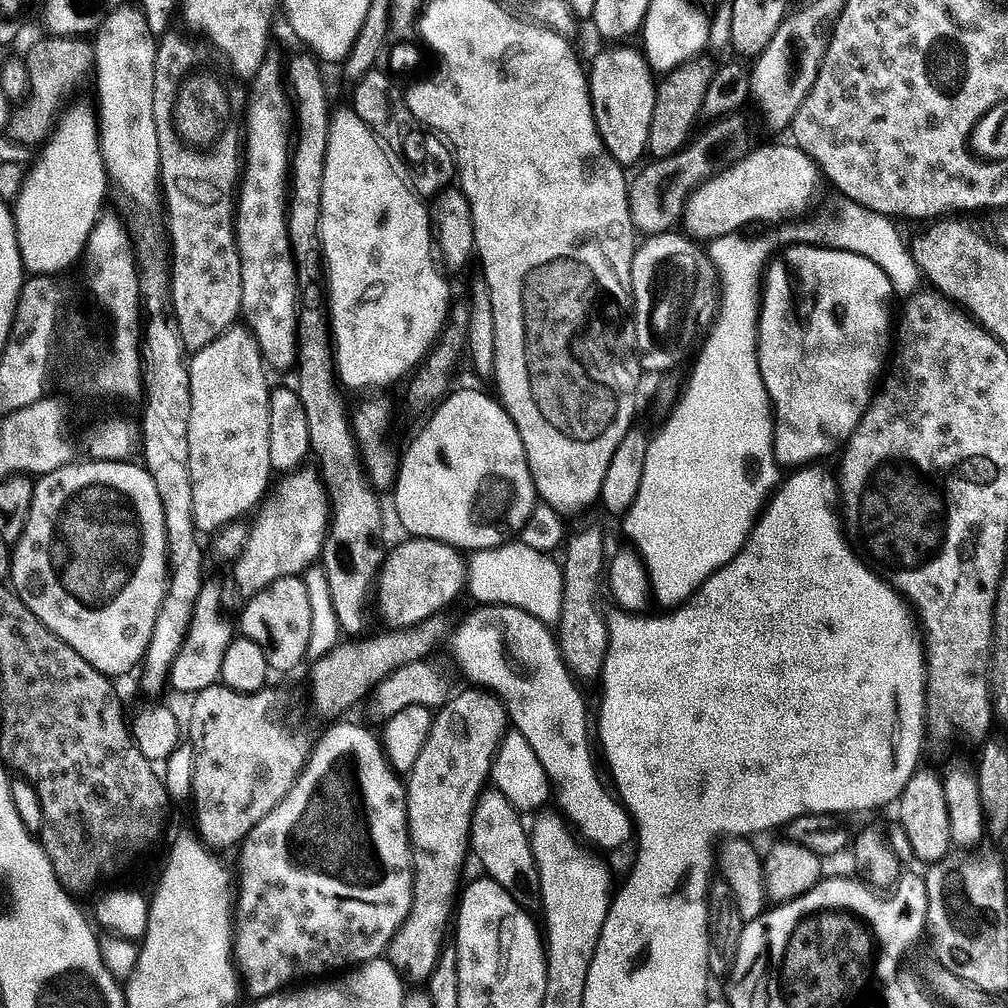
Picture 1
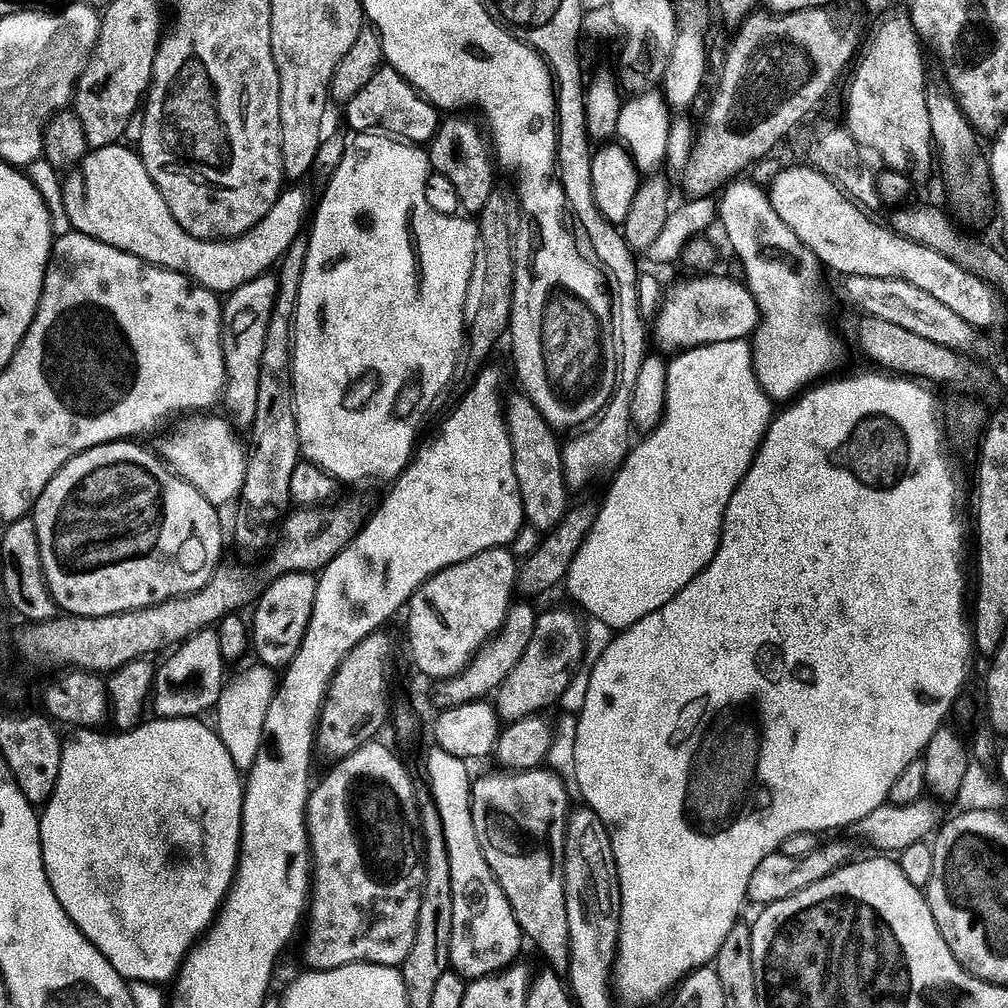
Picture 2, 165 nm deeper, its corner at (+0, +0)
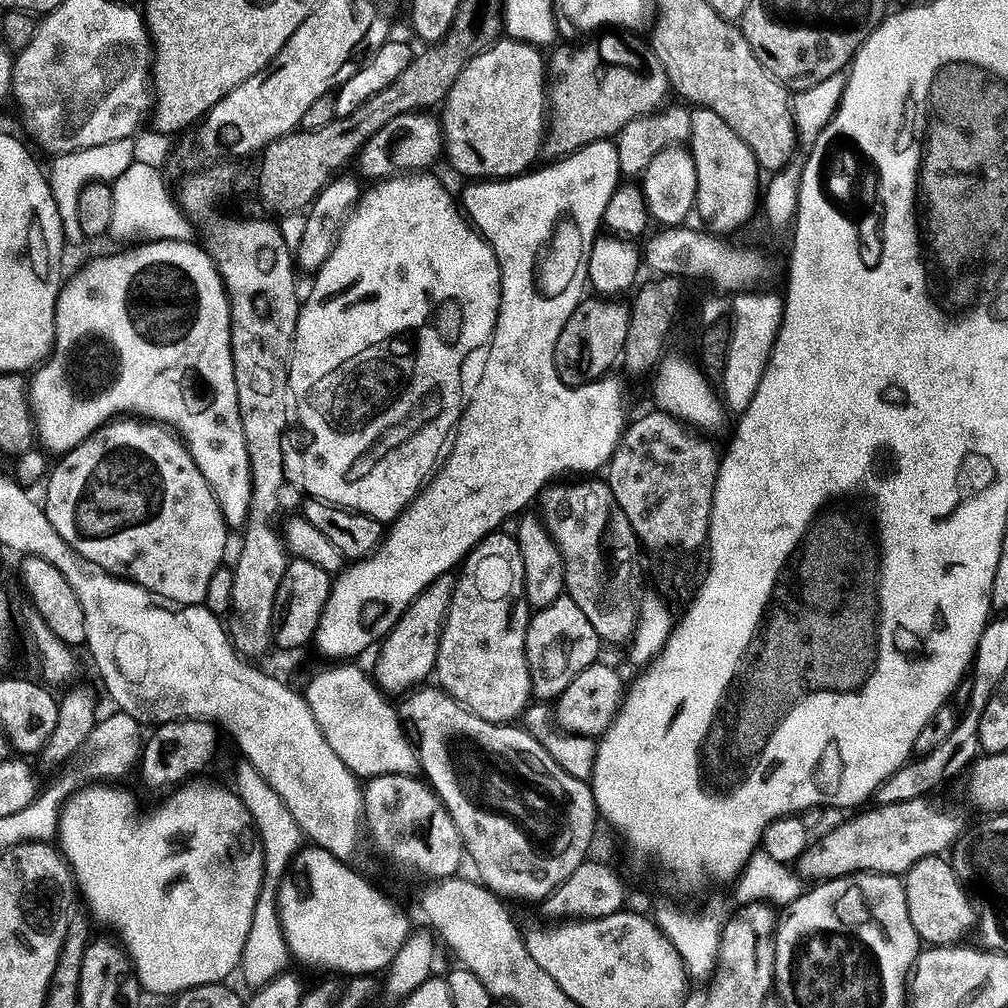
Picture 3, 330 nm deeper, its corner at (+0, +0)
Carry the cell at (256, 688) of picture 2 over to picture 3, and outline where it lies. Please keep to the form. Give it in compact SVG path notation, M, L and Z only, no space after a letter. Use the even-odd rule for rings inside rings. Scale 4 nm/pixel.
M247 762L240 764L236 772L234 788L255 823L260 841L263 842L264 854L262 890L259 892L258 903L254 910L250 937L247 938L246 949L243 950L240 975L242 974L252 990L259 990L285 975L289 971L290 962L292 963L292 955L281 928L280 890L293 860L303 851L306 837L298 826L297 820L290 814L284 799L258 774L258 770L254 770L252 764Z

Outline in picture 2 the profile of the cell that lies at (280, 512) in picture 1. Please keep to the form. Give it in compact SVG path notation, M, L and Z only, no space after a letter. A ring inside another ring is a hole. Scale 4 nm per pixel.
M205 630L191 636L171 653L172 658L159 665L154 676L154 691L150 696L150 708L158 720L190 720L203 717L203 712L210 713L217 707L226 679L224 668L226 662L222 658L222 650L218 642L218 631Z

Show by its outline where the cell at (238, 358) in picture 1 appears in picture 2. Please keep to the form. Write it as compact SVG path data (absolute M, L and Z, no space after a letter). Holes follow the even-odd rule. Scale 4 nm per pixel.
M275 275L259 276L254 278L254 282L246 282L246 286L231 293L222 304L224 361L228 375L222 404L223 407L228 407L227 415L234 421L235 427L240 430L242 428L251 429L254 418L258 414L258 378L260 377L262 350L266 350L266 334L270 330L279 289L280 282Z

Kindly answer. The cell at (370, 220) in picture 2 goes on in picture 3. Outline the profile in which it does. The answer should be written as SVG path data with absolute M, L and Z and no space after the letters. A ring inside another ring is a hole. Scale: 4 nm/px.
M405 174L403 176L393 176L391 179L373 183L372 189L365 191L361 195L360 203L348 213L348 219L345 220L343 228L340 230L336 242L334 254L320 267L320 271L315 273L312 284L312 293L306 296L300 309L298 326L296 327L296 345L292 348L292 358L288 366L288 387L290 389L291 399L294 401L294 416L300 419L302 427L308 431L308 436L312 441L308 444L308 449L304 452L304 488L309 497L314 500L322 500L327 504L336 505L338 508L347 509L349 512L360 513L369 516L374 520L381 522L394 522L397 518L412 505L412 501L424 491L426 485L433 479L450 441L459 425L461 415L466 407L466 396L460 391L464 388L464 363L475 354L476 351L483 349L489 343L496 329L498 314L500 313L500 267L498 258L494 250L489 246L487 240L472 227L467 216L464 215L461 205L452 201L452 196L432 177L432 174Z

